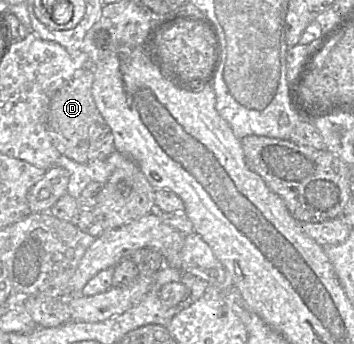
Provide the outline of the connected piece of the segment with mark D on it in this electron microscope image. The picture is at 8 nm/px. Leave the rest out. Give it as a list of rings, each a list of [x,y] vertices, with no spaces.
[[[93,66],[79,70],[54,94],[47,113],[46,127],[53,145],[61,155],[79,163],[106,159],[116,150],[113,133],[94,102],[93,81]]]

